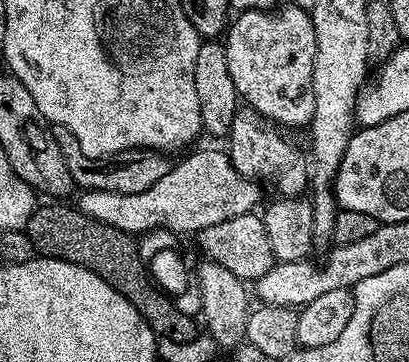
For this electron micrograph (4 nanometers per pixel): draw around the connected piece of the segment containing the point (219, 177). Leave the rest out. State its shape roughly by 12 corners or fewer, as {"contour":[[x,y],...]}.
{"contour":[[189,151],[142,194],[79,193],[129,234],[197,234],[251,213],[227,151]]}

